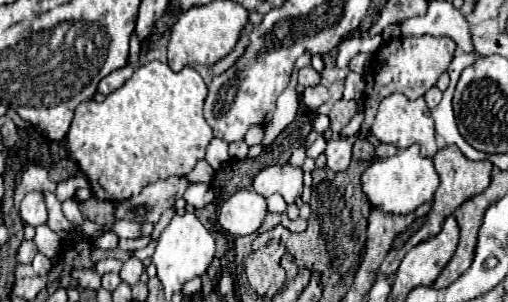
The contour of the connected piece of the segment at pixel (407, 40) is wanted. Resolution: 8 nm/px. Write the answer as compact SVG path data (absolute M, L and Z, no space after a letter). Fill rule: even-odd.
M421 35L421 37L397 37L391 39L385 47L381 47L373 55L373 63L369 73L365 73L365 121L361 129L371 129L371 123L375 119L379 103L391 95L391 93L403 93L407 99L419 99L433 87L439 79L441 73L447 71L453 53L455 53L455 41L449 37L431 37L431 35Z

